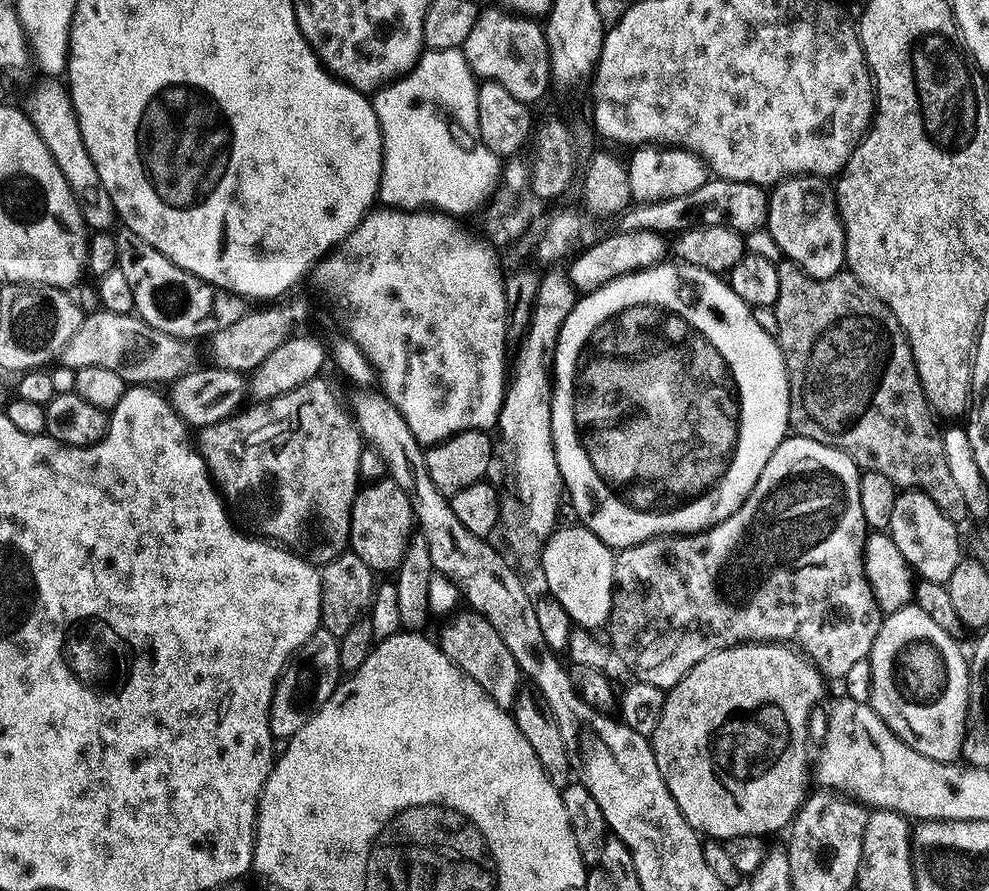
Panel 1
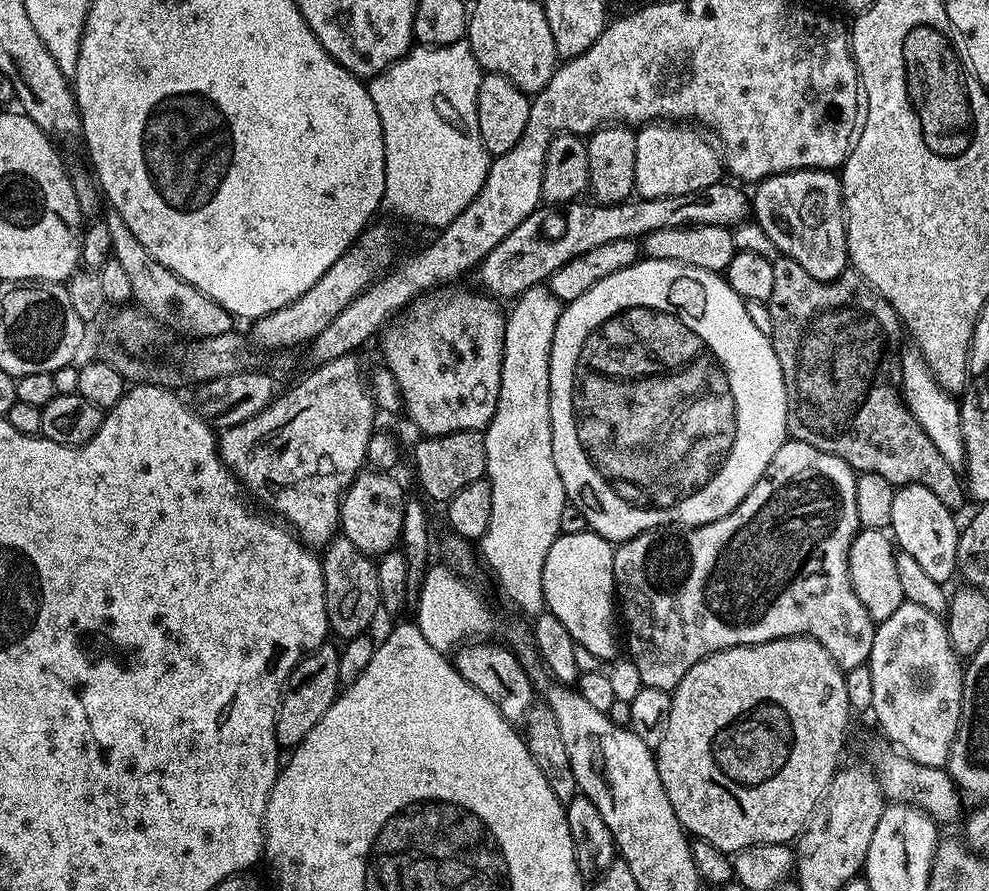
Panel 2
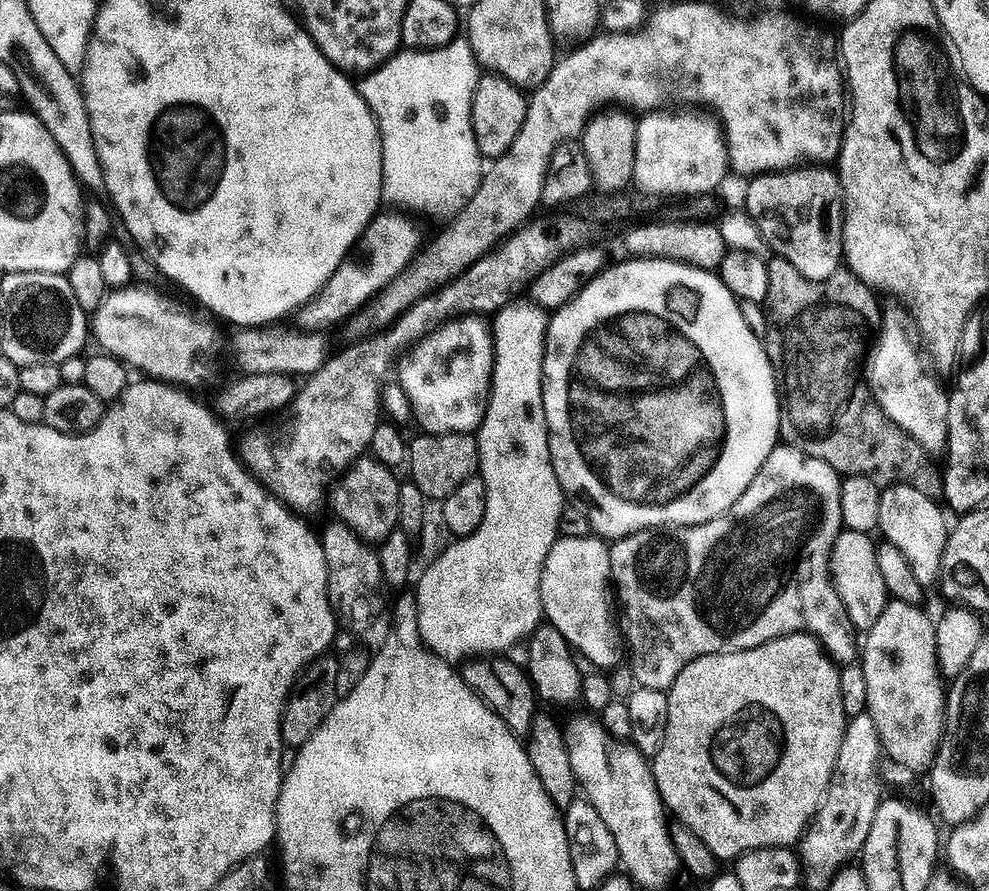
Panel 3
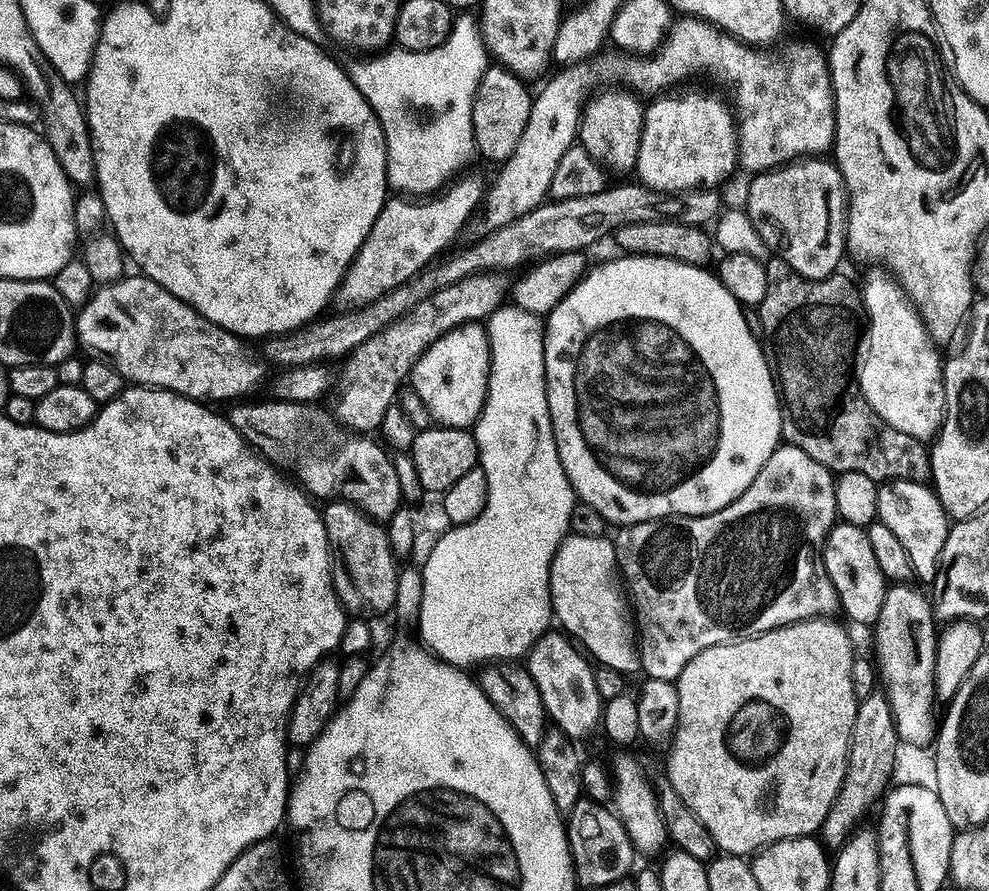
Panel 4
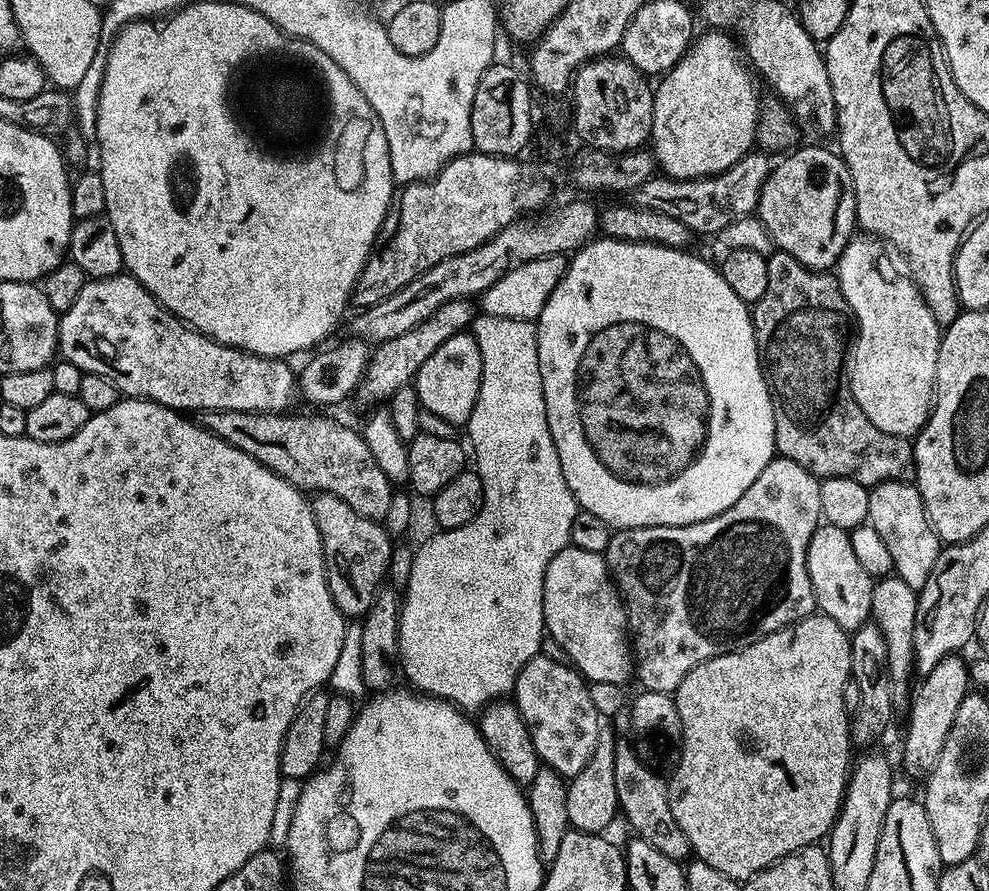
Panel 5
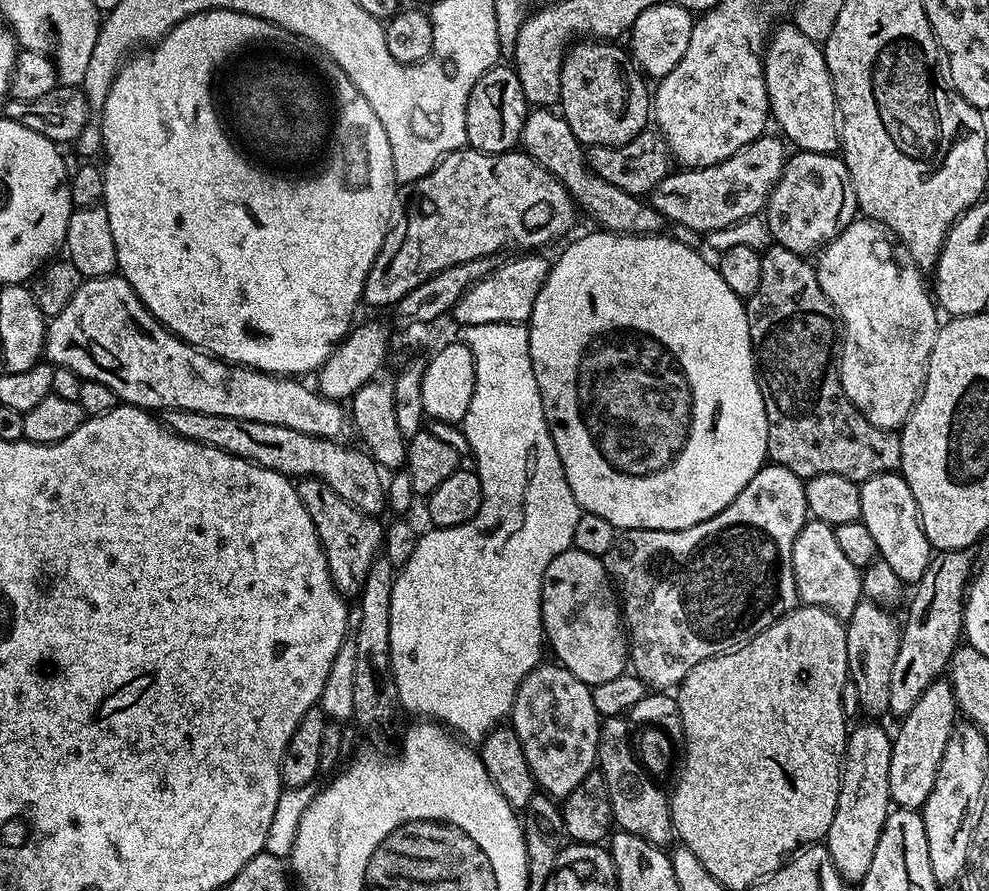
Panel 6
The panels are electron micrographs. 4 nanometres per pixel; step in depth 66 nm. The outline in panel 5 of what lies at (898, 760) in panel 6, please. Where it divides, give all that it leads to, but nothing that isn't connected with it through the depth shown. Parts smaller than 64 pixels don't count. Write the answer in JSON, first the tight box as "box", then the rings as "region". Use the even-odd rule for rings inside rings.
{"box":[904,654,970,777],"region":[[[953,654],[942,658],[930,674],[919,681],[920,689],[912,700],[912,709],[908,712],[908,729],[904,732],[904,772],[908,776],[927,777],[936,765],[936,759],[942,750],[943,740],[958,714],[959,704],[970,692],[970,668],[964,664],[963,655]]]}

